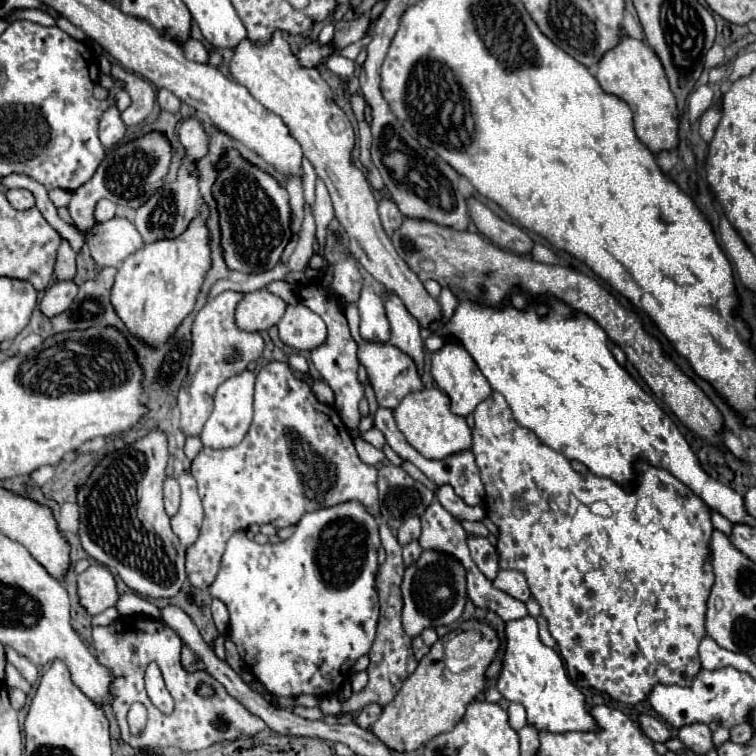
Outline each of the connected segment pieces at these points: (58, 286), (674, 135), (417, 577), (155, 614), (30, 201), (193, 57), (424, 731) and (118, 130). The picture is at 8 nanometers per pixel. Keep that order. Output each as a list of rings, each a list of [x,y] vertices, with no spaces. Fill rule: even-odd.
[[[57,281],[45,291],[39,311],[45,317],[55,317],[59,313],[65,313],[71,307],[75,295],[77,295],[77,285],[73,281]]]
[[[623,35],[621,43],[613,51],[607,51],[603,55],[597,71],[597,81],[605,93],[623,99],[631,107],[635,117],[635,135],[653,155],[677,149],[679,113],[675,95],[669,89],[661,61],[657,59],[657,55],[649,45]]]
[[[423,551],[419,561],[405,569],[405,579],[401,585],[403,591],[403,627],[411,637],[421,635],[425,627],[451,625],[463,613],[467,591],[465,591],[465,569],[461,563],[439,551]]]
[[[123,593],[123,595],[119,595],[115,609],[123,617],[129,617],[129,615],[145,615],[145,617],[153,617],[153,619],[159,619],[161,617],[159,609],[153,603],[141,599],[135,593]]]
[[[9,189],[5,195],[15,209],[29,209],[35,205],[35,199],[27,189]]]
[[[189,39],[187,43],[185,43],[185,57],[189,59],[189,61],[197,61],[197,63],[207,63],[209,61],[209,53],[205,51],[205,47],[197,41],[197,39]]]
[[[461,631],[451,637],[439,639],[433,657],[435,679],[431,673],[431,651],[429,651],[429,655],[425,655],[425,659],[418,662],[419,667],[415,669],[415,673],[407,677],[395,699],[389,705],[385,705],[381,717],[369,727],[369,731],[389,749],[399,753],[415,751],[441,731],[451,731],[465,715],[465,707],[483,691],[485,669],[491,663],[497,647],[499,641],[495,637],[485,639],[479,631]]]
[[[109,107],[99,117],[99,139],[107,149],[111,149],[123,139],[123,135],[125,135],[125,125],[121,123],[119,111],[115,107]]]

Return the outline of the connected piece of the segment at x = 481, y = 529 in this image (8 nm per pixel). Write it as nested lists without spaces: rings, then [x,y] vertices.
[[[457,519],[457,521],[463,525],[467,535],[473,535],[473,537],[487,537],[489,535],[487,527],[481,521],[465,521],[465,519]]]

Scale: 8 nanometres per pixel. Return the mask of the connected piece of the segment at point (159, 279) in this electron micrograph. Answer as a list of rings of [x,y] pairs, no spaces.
[[[201,207],[197,219],[193,219],[189,231],[185,231],[181,239],[165,239],[143,245],[143,249],[129,255],[129,259],[125,259],[125,263],[121,263],[117,271],[111,291],[111,305],[129,333],[141,339],[147,347],[167,343],[175,335],[181,321],[195,307],[199,287],[203,285],[203,277],[211,267],[205,217],[207,209]]]

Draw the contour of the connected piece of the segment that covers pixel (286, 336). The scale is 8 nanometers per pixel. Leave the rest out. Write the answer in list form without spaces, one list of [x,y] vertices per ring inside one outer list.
[[[301,303],[287,305],[287,311],[277,327],[279,339],[297,351],[311,351],[319,347],[327,337],[323,319]]]

